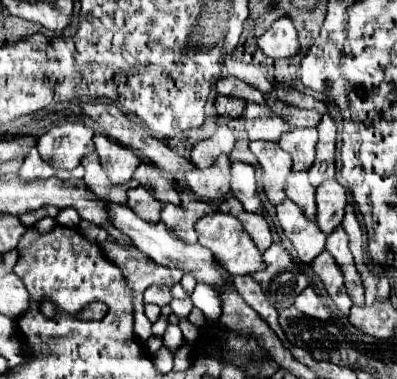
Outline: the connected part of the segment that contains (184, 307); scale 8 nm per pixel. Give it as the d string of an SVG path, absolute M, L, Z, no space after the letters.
M184 298L184 300L172 300L172 302L170 302L170 308L172 308L172 312L174 312L176 316L186 318L186 316L190 314L190 310L192 310L192 300L190 300L190 298Z

